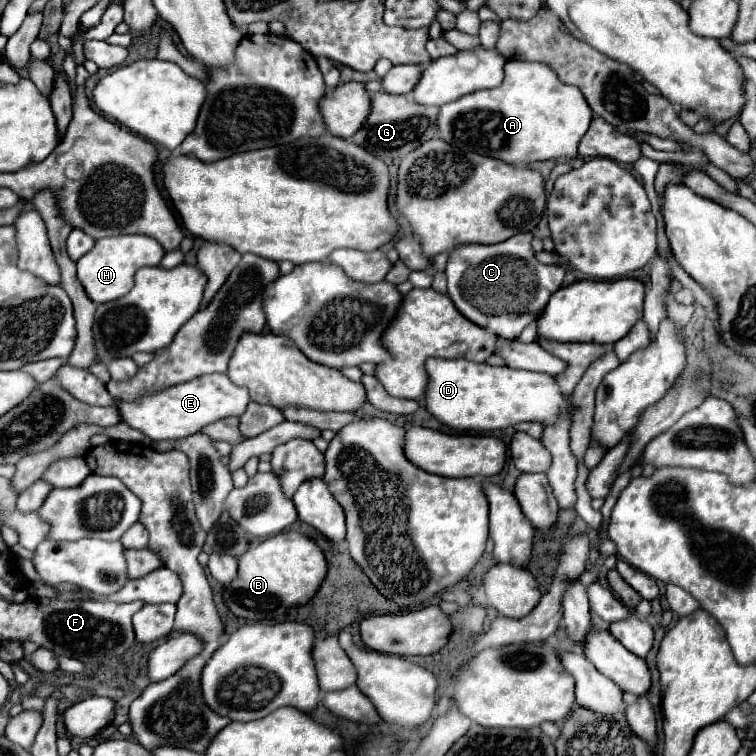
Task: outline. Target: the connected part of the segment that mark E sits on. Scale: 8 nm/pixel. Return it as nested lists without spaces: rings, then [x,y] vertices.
[[[222,373],[202,375],[192,381],[166,387],[162,391],[144,393],[136,401],[116,399],[116,407],[118,407],[118,413],[122,413],[122,421],[126,425],[142,431],[152,441],[182,439],[182,437],[198,433],[204,425],[214,423],[218,419],[224,419],[230,415],[240,417],[242,411],[246,411],[248,403],[250,403],[250,395],[248,395],[246,387],[234,385],[230,381],[230,377],[222,375]]]

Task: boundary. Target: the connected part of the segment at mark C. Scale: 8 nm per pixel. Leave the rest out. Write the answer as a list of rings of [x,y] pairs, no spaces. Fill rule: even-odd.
[[[518,233],[498,245],[460,245],[450,251],[448,297],[466,319],[502,339],[516,339],[536,317],[534,313],[542,311],[550,295],[562,287],[564,269],[538,263],[530,243],[532,233]]]

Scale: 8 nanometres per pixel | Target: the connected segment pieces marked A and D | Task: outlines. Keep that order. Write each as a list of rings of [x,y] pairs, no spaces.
[[[512,59],[506,63],[504,73],[502,85],[442,105],[438,137],[464,151],[502,159],[510,165],[576,157],[576,147],[592,121],[592,111],[582,91],[562,83],[556,71],[546,67],[546,63]]]
[[[428,359],[426,371],[428,387],[422,399],[424,407],[442,425],[456,431],[494,431],[522,421],[552,425],[566,409],[558,383],[544,373],[490,367],[466,359]]]

